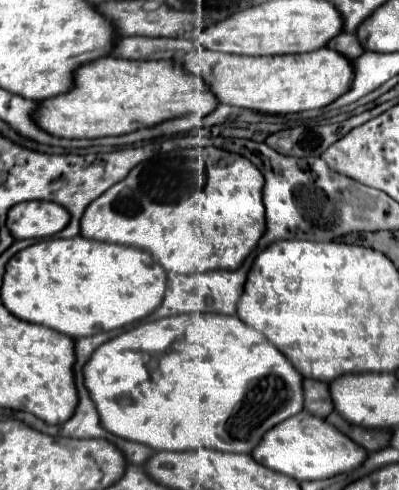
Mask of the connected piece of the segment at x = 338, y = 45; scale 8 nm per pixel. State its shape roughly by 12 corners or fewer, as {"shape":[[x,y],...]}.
{"shape":[[339,33],[327,43],[347,59],[363,53],[353,33]]}

